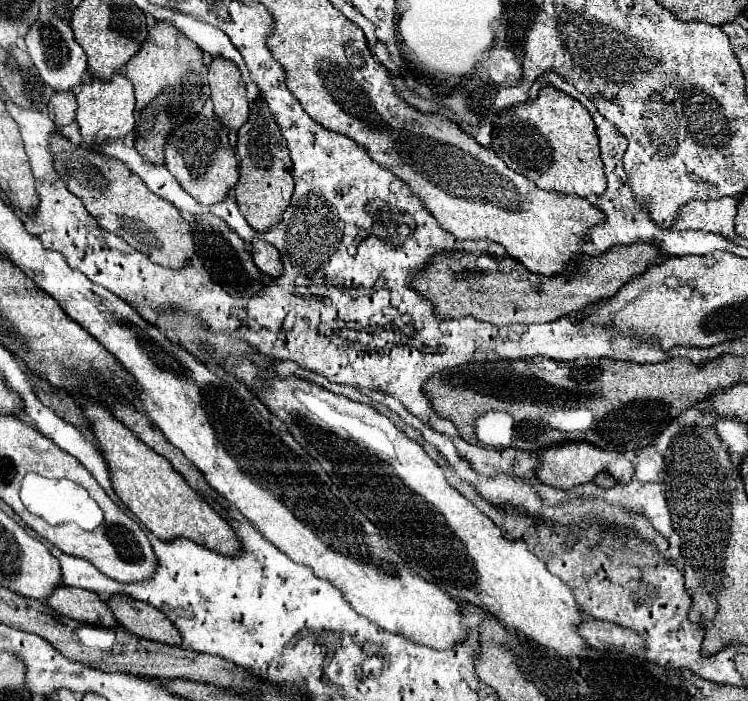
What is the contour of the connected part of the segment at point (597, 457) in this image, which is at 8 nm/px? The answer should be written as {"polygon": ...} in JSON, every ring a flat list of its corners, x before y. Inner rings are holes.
{"polygon":[[562,442,560,446,540,450,538,458,540,458,540,464,536,468,538,478,544,484,554,486,554,488,562,488,562,490,570,490,578,484,586,484,586,482,594,480,600,472,608,472,620,484,628,484,636,472,634,464,624,454,602,450,590,442]]}

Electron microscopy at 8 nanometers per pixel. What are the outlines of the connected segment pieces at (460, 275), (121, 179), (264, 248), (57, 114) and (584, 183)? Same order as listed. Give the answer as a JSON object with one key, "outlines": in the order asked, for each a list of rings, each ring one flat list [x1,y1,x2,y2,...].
{"outlines":[[[614,246,602,256,584,256,584,262,566,274,566,278,544,278,518,266,510,256,488,254,458,254,458,250,438,252,426,266,426,270,412,276,410,286,434,304,436,318,464,318,472,316,480,322,494,326,506,324,540,324,552,322,576,312,582,312,586,304,614,296,624,282,642,274,652,260,656,260,656,246]],[[58,132,52,136,52,156,56,160,56,170,68,190,82,200,82,204,104,230,124,238,134,250,146,254,154,264,172,270,184,268,186,262,196,254,192,228,176,210,176,206,150,192,140,176,130,172,122,162,74,146]],[[256,240,250,244,250,252,252,252,252,258,256,262,256,266,266,274,266,276,272,276,272,278,278,278,282,276,282,260,280,260,280,254,278,250,264,242,264,240]],[[56,92,50,98,48,112,50,112,50,118,54,120,56,128,72,124,76,120,76,96,74,96,74,92,68,92,68,94]],[[552,86,542,88,534,102,500,114,500,124,492,134,492,150,514,172,530,178,542,190,578,194,582,198,600,196,606,190,606,174,592,116,578,100,552,90]]]}

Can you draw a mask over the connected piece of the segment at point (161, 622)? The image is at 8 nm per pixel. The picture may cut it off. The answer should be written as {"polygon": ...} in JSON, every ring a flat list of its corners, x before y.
{"polygon":[[112,596,108,598,108,604,112,606,112,610,116,610,116,618,120,618,120,624,132,634,160,644,182,644,182,636,176,626,154,606,148,606,128,596]]}

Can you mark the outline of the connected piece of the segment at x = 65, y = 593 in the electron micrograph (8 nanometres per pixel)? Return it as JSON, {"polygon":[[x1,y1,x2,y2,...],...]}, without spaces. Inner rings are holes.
{"polygon":[[60,586,60,590,56,590,52,598,48,598,48,604,58,614,66,614,66,618,72,618,90,626,102,626,102,628,120,626,112,610,108,608,108,604,102,602,98,594,82,588]]}

